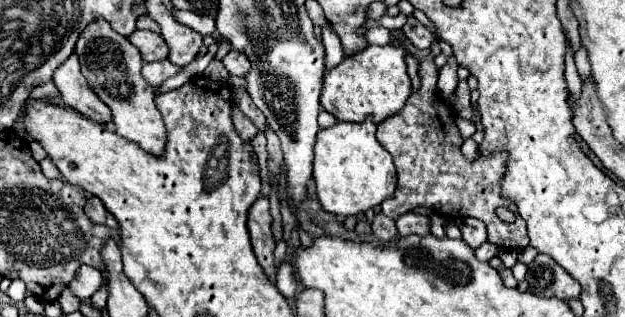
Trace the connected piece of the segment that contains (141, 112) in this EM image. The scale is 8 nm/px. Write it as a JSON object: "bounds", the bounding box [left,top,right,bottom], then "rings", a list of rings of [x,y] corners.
{"bounds":[75,18,165,156],"rings":[[[93,18],[93,22],[89,22],[89,26],[81,32],[75,52],[89,86],[111,108],[115,132],[131,142],[137,142],[145,152],[159,156],[165,146],[165,124],[153,102],[155,88],[141,76],[141,52],[137,52],[125,36],[113,32],[113,28],[101,18]]]}

